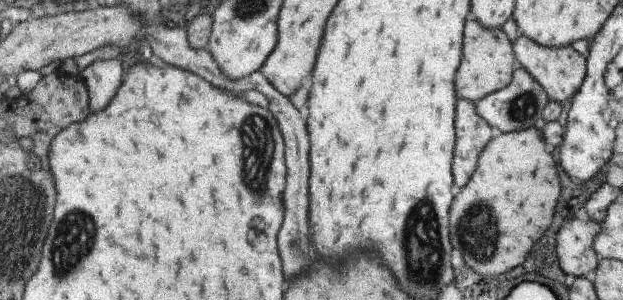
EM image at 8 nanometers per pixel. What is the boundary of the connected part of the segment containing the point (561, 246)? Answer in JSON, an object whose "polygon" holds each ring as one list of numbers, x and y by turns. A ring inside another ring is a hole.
{"polygon":[[567,219,563,229,557,231,555,253,563,275,588,277,597,269,597,255,593,251,593,239,599,233,600,225,592,220]]}

